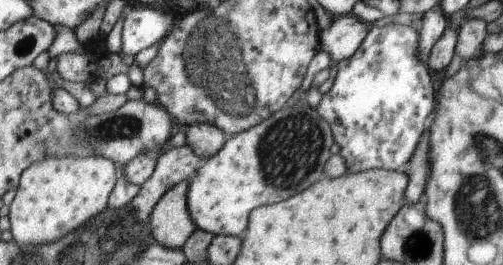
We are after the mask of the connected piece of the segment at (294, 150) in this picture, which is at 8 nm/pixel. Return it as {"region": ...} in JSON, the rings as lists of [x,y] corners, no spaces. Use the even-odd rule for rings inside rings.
{"region":[[[304,103],[285,105],[250,129],[227,137],[220,151],[204,160],[196,175],[191,178],[187,206],[196,227],[212,233],[213,236],[242,236],[248,227],[250,212],[254,208],[292,197],[314,185],[322,177],[324,165],[331,156],[330,147],[333,143],[335,141],[329,123],[320,117],[316,108]]]}

